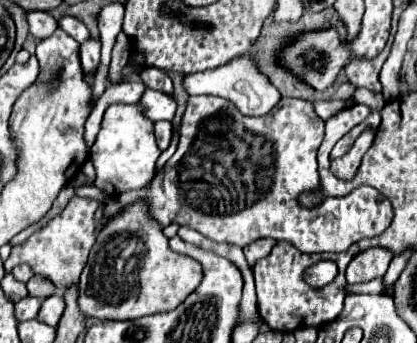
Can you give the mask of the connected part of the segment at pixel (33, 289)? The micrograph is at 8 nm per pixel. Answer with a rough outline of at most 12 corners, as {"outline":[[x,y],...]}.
{"outline":[[33,275],[27,281],[31,297],[47,299],[57,289],[51,279]]}

